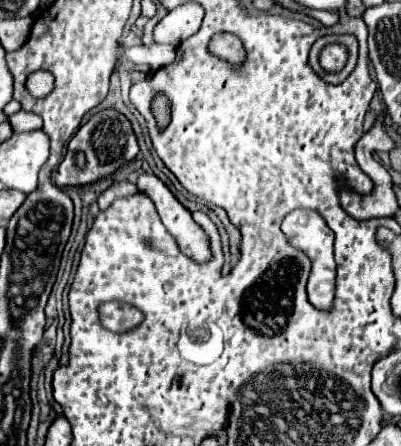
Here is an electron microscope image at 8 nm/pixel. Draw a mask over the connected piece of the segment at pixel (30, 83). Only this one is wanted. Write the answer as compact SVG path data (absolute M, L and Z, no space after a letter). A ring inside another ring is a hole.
M35 71L27 77L27 91L33 95L33 97L47 97L51 91L53 91L53 75L49 71Z

